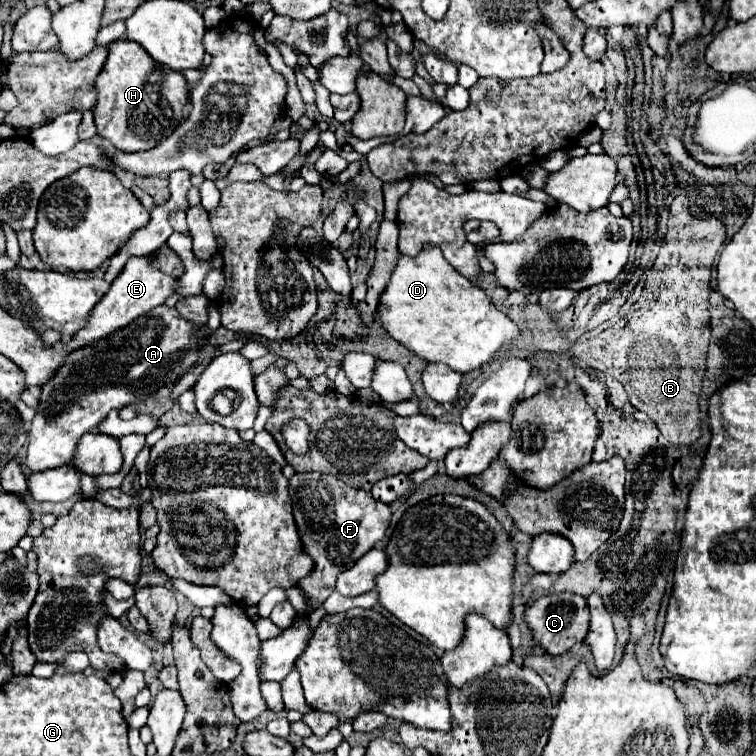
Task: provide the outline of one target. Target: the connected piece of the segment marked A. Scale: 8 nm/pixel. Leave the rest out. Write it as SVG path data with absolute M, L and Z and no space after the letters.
M158 306L108 340L72 352L62 370L42 388L38 414L28 432L28 454L24 462L28 470L42 472L70 464L80 436L84 432L96 432L96 426L110 410L126 404L136 406L162 386L176 382L198 362L198 340L204 332L206 328L192 332L192 324L184 322L184 318L176 314L176 308Z

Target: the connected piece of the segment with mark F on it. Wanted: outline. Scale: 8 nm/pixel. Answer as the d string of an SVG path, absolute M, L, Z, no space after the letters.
M296 472L290 478L290 500L302 550L314 562L312 574L300 578L298 588L304 590L310 610L316 610L334 592L336 576L354 566L360 556L364 556L378 540L384 538L392 512L388 504L374 500L370 492L350 488L336 476L320 472Z

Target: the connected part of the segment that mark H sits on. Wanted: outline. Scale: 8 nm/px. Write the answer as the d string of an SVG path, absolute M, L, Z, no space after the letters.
M116 40L108 46L106 64L96 78L94 88L98 92L94 106L98 134L110 140L118 150L128 152L150 150L172 134L172 130L180 124L182 108L188 102L186 78L176 70L168 70L152 62L148 52L132 40Z

